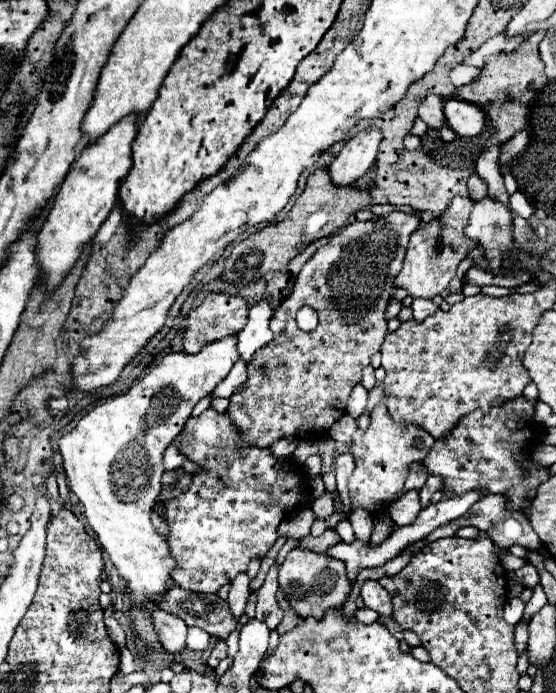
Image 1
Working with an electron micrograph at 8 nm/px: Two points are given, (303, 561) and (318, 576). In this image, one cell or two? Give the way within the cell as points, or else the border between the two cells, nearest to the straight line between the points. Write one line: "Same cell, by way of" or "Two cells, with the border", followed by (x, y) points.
Same cell, by way of (307, 577)

